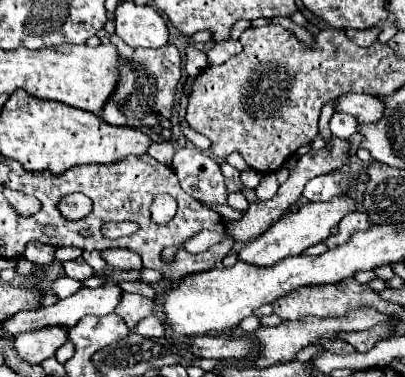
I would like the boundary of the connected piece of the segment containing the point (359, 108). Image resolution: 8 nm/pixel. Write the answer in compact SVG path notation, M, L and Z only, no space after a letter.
M346 93L346 95L338 97L336 111L354 115L358 119L358 123L374 123L374 121L382 119L382 115L384 115L382 99L378 99L374 95L358 95L358 93Z

